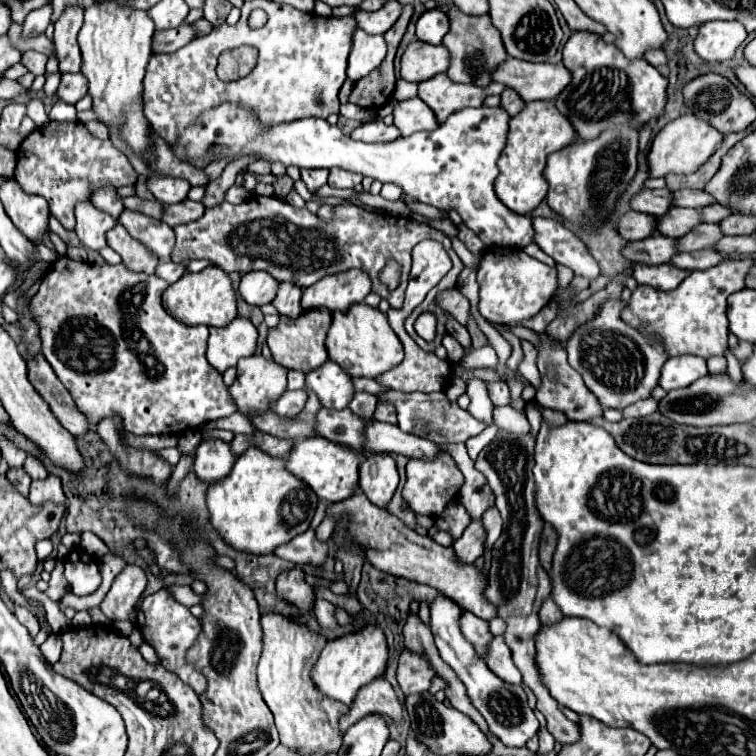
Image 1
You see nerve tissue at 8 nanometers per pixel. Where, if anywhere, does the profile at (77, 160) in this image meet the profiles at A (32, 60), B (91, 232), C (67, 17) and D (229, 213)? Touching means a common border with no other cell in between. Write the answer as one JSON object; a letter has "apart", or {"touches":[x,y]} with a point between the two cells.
{"A":"apart","B":{"touches":[74,212]},"C":"apart","D":"apart"}

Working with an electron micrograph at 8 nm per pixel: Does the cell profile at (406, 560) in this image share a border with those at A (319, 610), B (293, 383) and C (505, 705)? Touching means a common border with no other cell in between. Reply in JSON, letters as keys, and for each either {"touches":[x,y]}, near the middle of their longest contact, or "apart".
{"A":"apart","B":"apart","C":{"touches":[452,600]}}

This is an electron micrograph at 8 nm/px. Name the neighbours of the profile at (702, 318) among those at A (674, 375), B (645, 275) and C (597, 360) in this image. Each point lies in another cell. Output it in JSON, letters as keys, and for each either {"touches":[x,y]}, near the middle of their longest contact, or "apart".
{"A":{"touches":[689,353]},"B":{"touches":[669,289]},"C":{"touches":[643,331]}}

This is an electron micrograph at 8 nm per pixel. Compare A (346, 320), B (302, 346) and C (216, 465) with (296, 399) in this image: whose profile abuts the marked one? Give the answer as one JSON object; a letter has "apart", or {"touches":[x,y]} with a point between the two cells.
{"A":"apart","B":"apart","C":"apart"}

